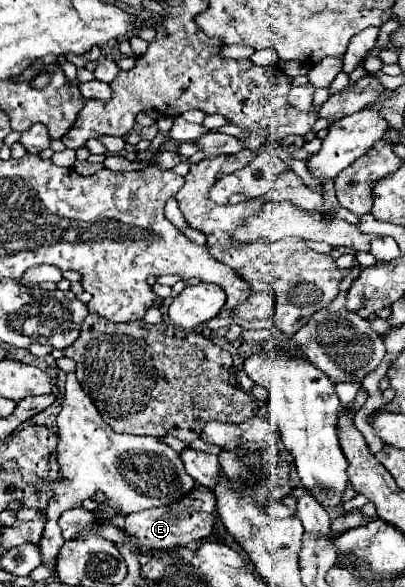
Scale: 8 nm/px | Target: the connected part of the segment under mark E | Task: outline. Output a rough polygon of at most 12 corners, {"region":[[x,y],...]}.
{"region":[[195,485],[173,505],[127,515],[141,553],[215,533],[217,499]]}

